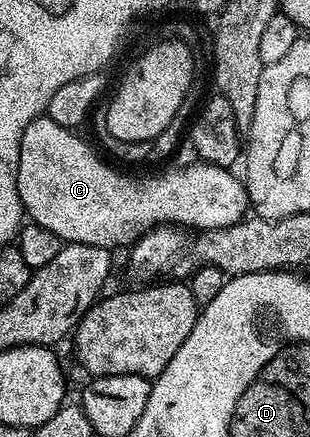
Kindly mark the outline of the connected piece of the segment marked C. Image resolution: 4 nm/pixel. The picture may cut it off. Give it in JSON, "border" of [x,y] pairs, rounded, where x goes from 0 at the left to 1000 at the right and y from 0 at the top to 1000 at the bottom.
{"border":[[[110,270],[94,293],[74,297],[55,375],[55,439],[68,449],[77,492],[97,506],[132,513],[132,522],[158,522],[158,531],[200,545],[206,556],[410,568],[503,517],[632,517],[632,529],[652,531],[781,508],[800,487],[803,465],[787,410],[774,400],[768,407],[765,400],[745,398],[758,394],[735,382],[629,366],[619,368],[619,380],[590,380],[581,389],[539,389],[503,407],[432,416],[429,410],[381,398],[365,382],[342,380],[242,307],[252,304],[239,295],[190,288],[168,270]]]}

